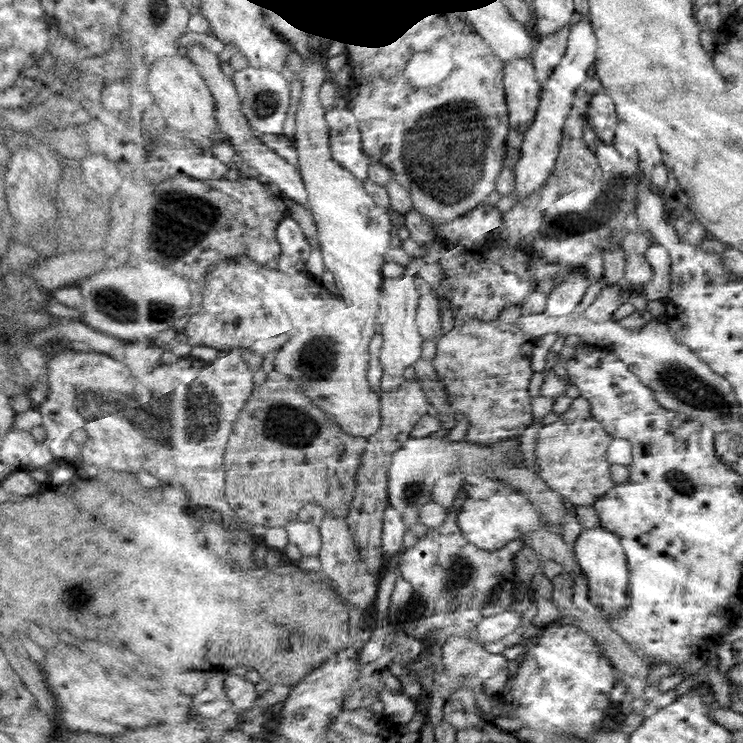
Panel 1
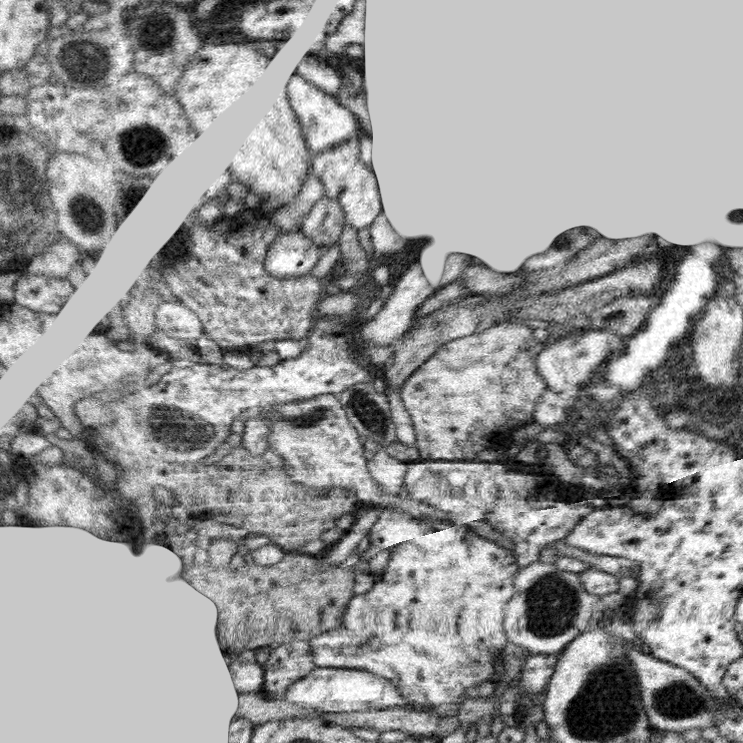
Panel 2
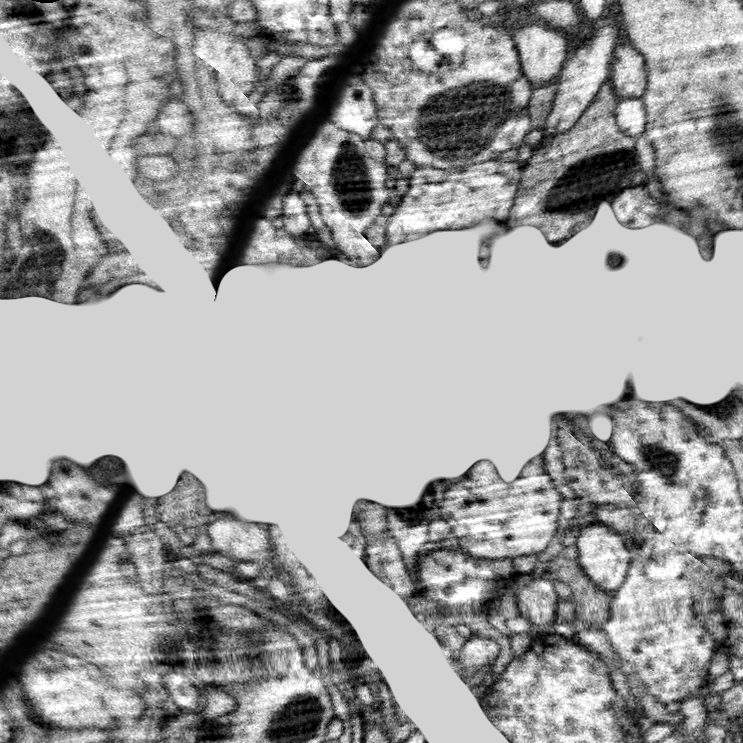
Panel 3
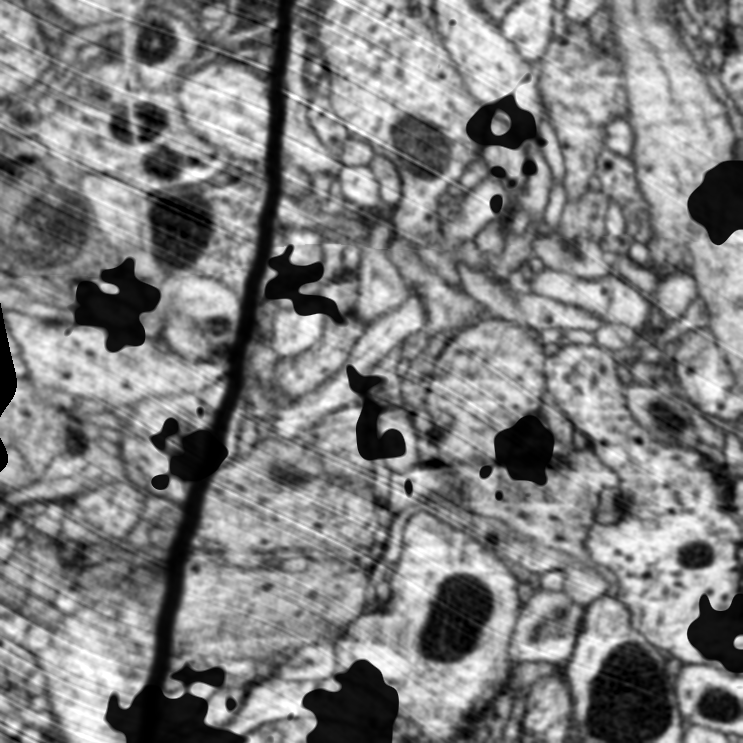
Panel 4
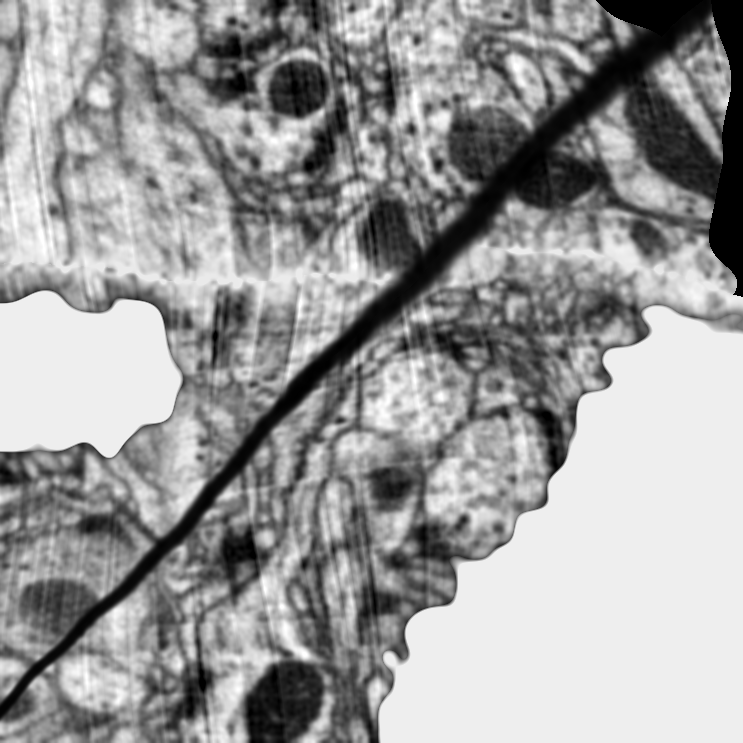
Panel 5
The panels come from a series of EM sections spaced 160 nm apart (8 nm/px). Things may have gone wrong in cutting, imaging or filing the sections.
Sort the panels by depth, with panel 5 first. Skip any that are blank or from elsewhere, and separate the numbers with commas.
5, 3, 1, 4, 2

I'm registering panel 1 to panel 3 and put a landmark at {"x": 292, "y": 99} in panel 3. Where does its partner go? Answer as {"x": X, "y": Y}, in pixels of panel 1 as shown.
{"x": 227, "y": 110}

